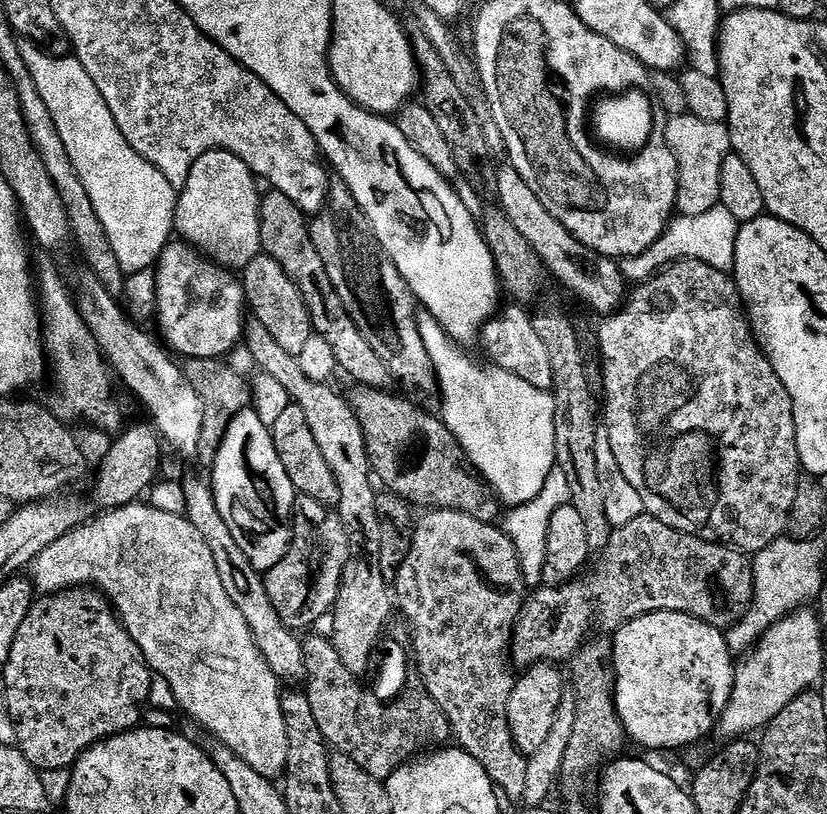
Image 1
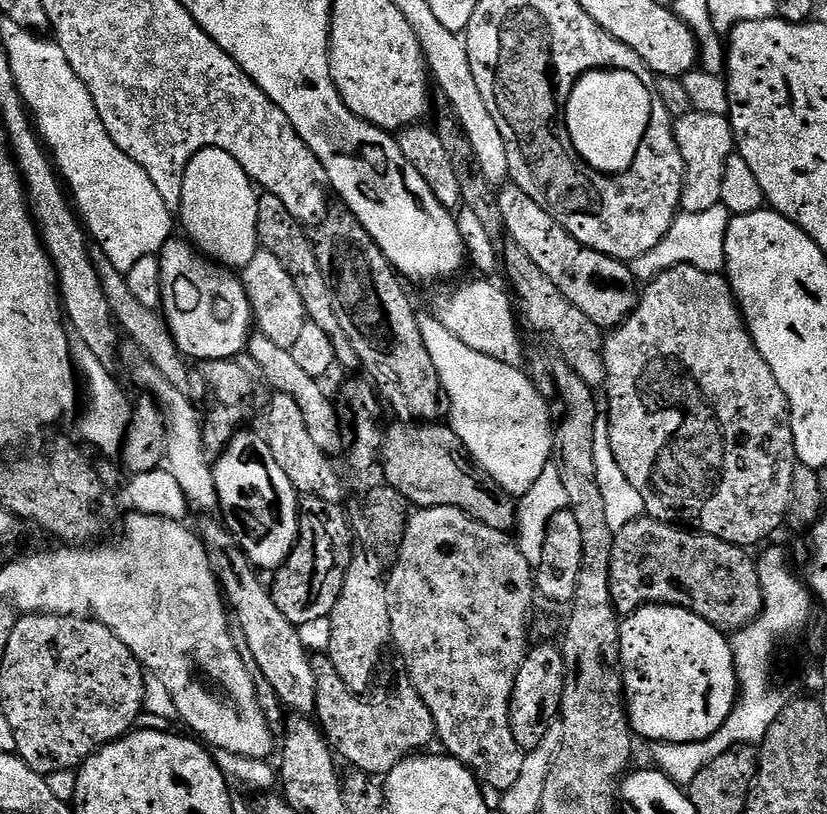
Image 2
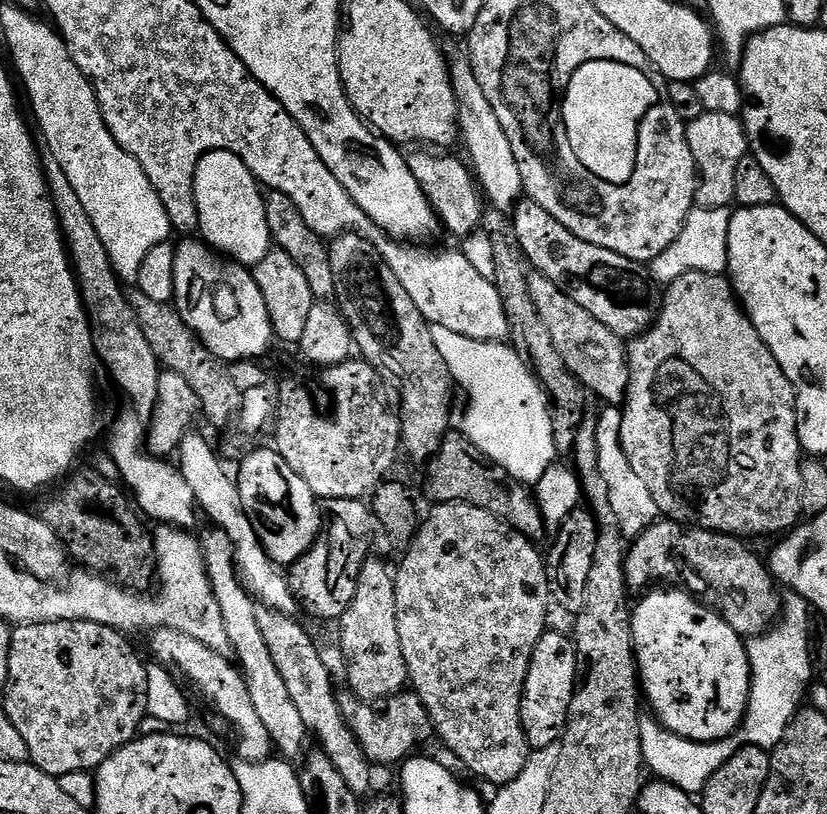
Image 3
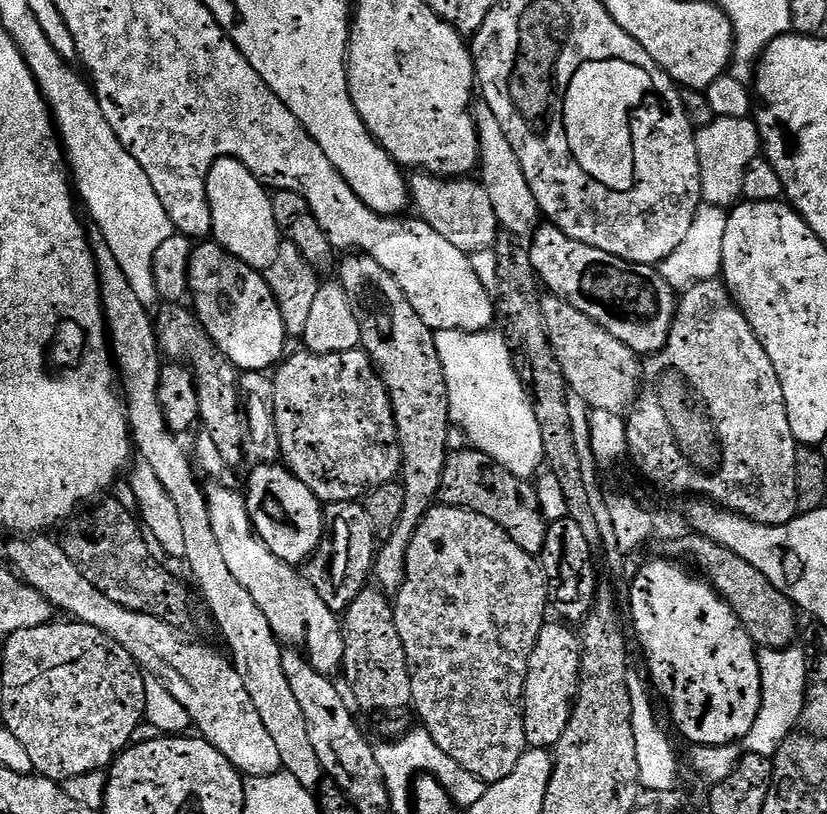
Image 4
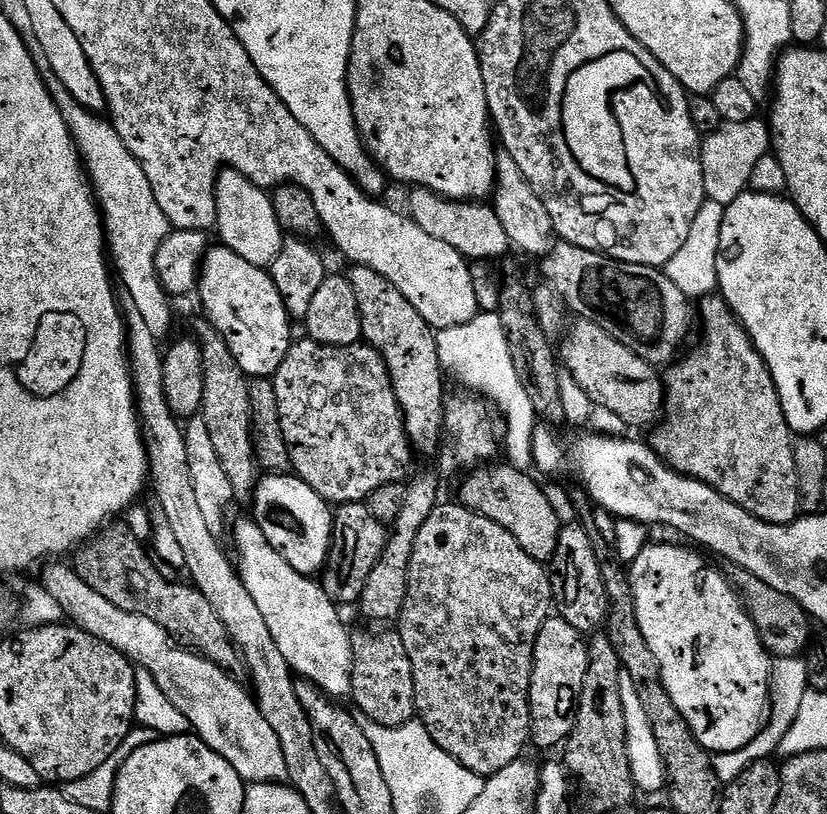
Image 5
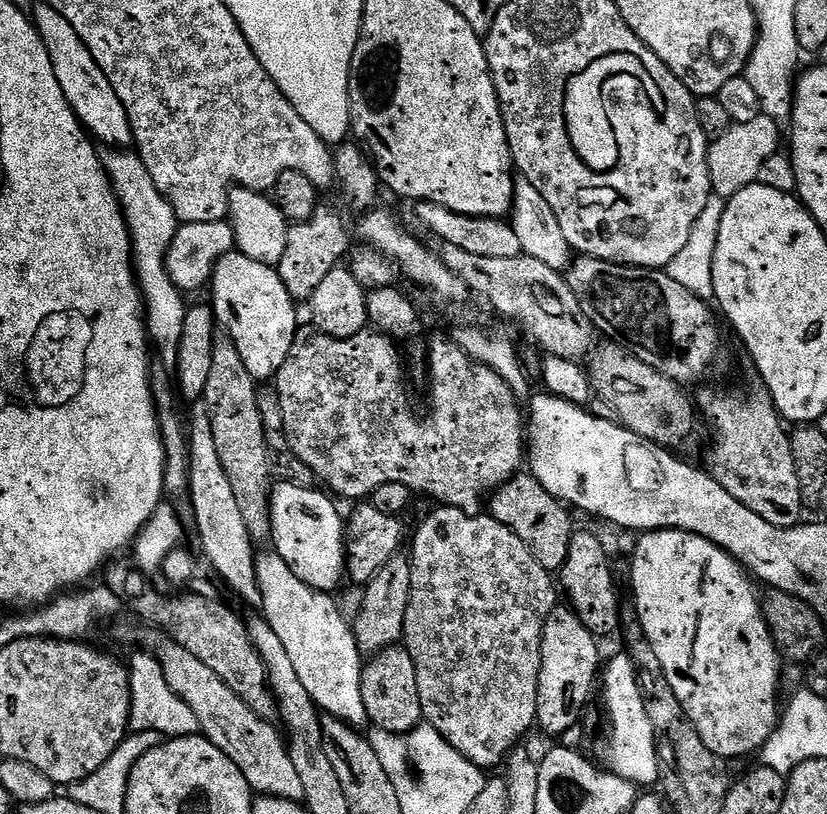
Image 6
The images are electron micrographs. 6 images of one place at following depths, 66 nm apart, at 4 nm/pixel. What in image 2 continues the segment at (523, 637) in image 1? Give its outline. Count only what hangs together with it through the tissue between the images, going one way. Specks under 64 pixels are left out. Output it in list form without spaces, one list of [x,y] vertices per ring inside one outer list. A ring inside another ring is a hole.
[[[651,518],[635,520],[616,533],[614,554],[610,558],[612,602],[620,614],[637,612],[647,604],[674,604],[706,618],[706,622],[725,634],[741,632],[764,609],[762,582],[758,580],[756,560],[748,556],[751,555],[743,548],[695,530],[685,530]]]

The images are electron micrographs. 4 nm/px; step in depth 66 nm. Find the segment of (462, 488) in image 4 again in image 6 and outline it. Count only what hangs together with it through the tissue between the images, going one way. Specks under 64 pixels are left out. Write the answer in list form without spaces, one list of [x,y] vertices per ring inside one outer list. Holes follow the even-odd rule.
[[[517,474],[508,479],[507,484],[500,485],[491,493],[486,508],[495,520],[502,522],[502,526],[506,526],[514,534],[518,534],[522,542],[526,542],[530,554],[538,558],[538,562],[549,574],[555,573],[564,565],[574,531],[573,513],[547,492],[531,474]]]

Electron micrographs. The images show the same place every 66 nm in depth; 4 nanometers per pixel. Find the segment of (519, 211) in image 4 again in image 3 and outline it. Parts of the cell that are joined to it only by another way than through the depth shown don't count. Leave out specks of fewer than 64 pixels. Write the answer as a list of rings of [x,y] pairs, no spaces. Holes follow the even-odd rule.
[[[467,55],[451,57],[450,71],[452,89],[456,95],[458,136],[462,144],[464,140],[465,146],[468,147],[467,159],[483,199],[498,211],[511,213],[520,203],[525,191],[522,173],[518,170],[518,158],[514,158],[514,150],[510,150],[510,138],[506,138],[506,130],[502,130],[498,114],[494,114],[494,106],[490,106],[486,90],[478,86],[478,78]]]

